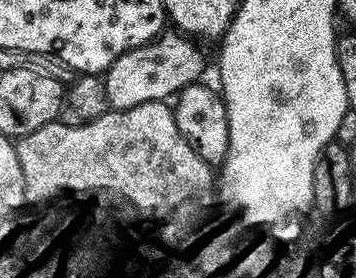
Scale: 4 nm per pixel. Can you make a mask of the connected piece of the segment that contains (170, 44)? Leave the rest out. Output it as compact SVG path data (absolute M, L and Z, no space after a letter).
M168 30L149 40L146 44L140 44L136 48L124 52L106 71L102 83L106 93L106 100L113 109L123 110L134 106L139 106L144 102L154 102L155 100L167 101L175 97L186 87L187 84L197 83L204 72L204 56L200 53L199 43L187 35L176 30Z

